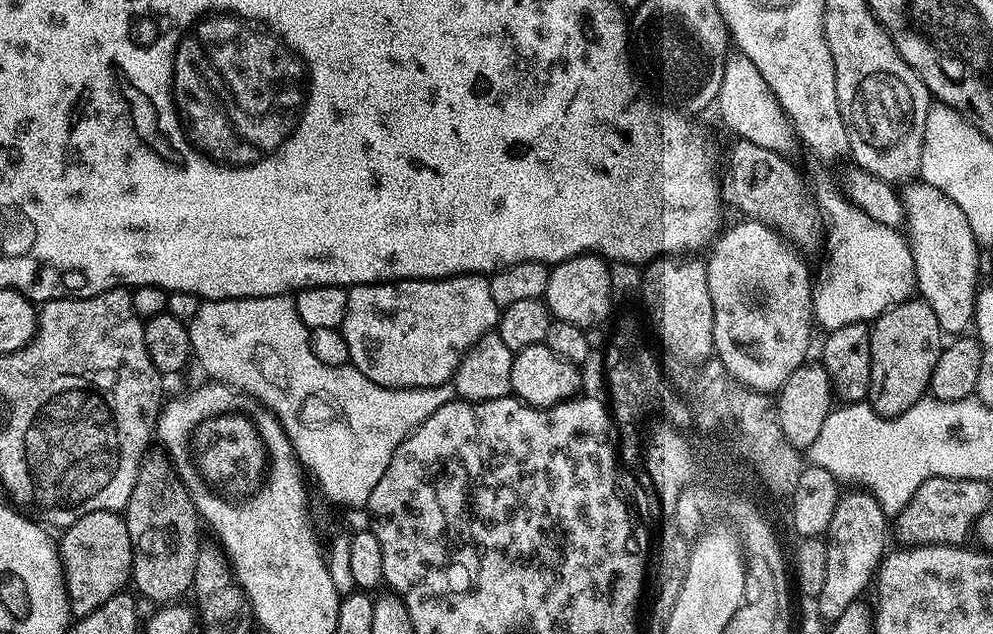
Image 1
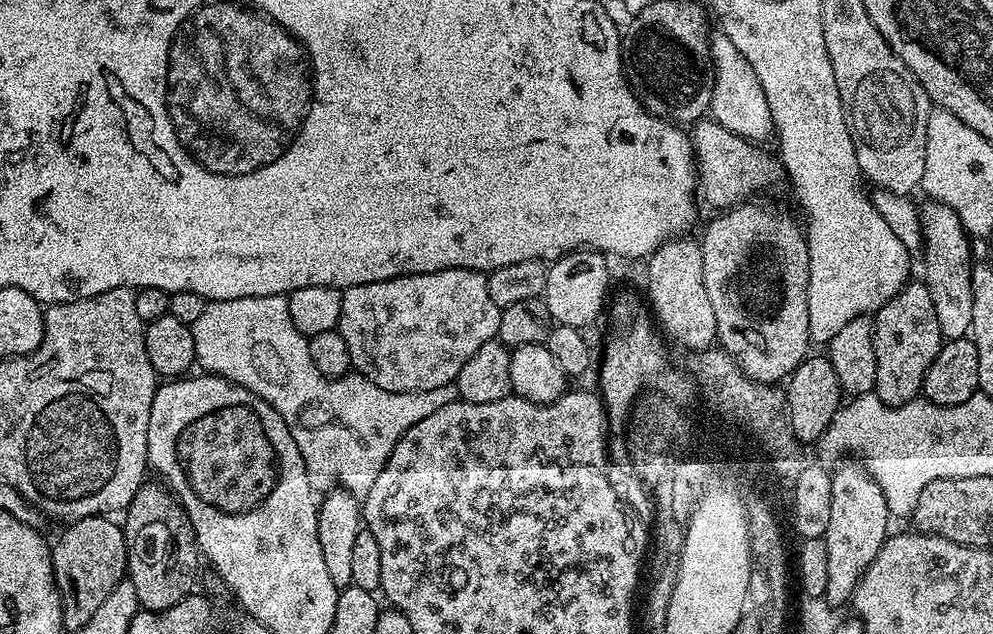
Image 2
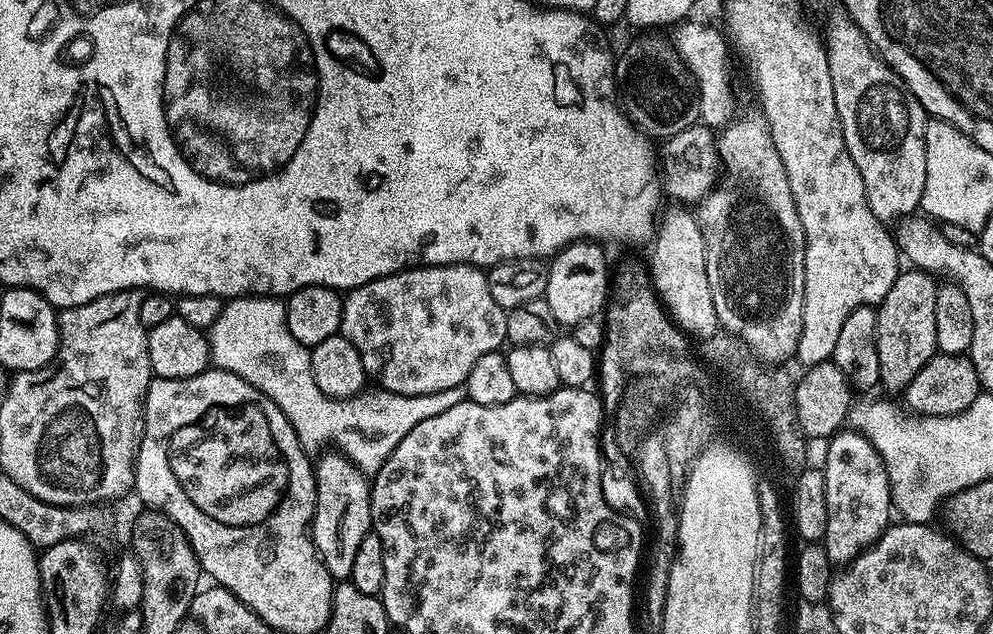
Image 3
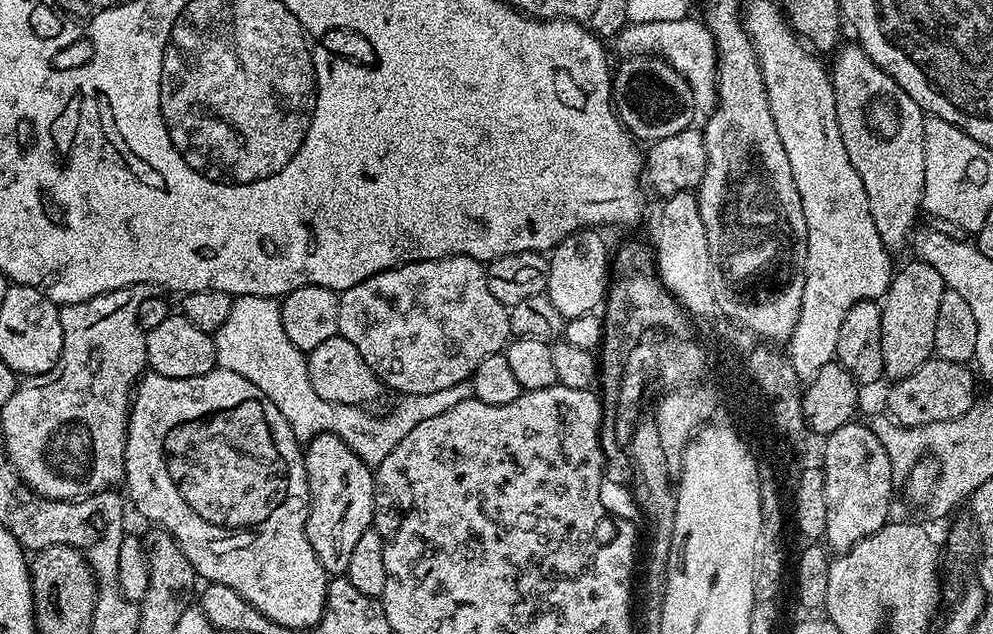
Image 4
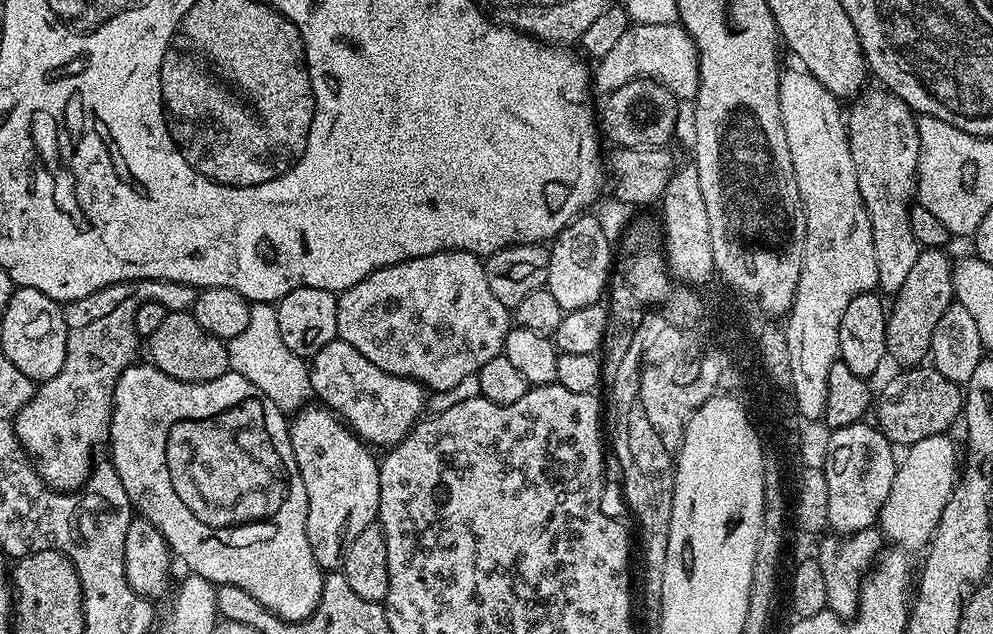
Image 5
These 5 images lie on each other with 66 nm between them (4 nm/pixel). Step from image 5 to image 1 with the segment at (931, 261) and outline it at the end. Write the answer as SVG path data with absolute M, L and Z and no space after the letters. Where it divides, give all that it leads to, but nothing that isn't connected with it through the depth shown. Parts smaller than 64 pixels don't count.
M913 298L888 308L870 324L870 390L867 403L880 416L902 415L914 402L923 400L940 357L942 333L934 310L922 298Z

